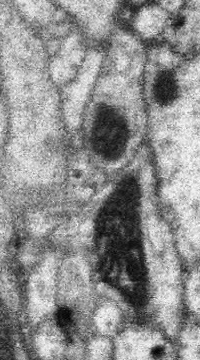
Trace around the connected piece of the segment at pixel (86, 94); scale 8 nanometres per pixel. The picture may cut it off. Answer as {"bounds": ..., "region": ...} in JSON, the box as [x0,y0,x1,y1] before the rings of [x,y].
{"bounds":[57,44,105,135],"region":[[[89,44],[79,73],[69,85],[57,88],[62,101],[62,112],[71,135],[78,132],[84,111],[100,75],[105,49]]]}

